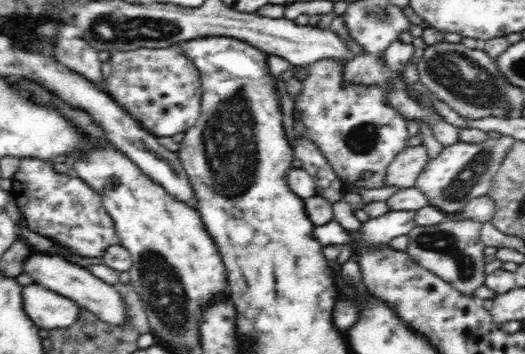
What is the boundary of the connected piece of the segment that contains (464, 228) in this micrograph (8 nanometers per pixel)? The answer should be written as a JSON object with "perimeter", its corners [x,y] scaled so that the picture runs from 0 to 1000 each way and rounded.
{"perimeter":[[[897,619],[851,621],[832,638],[790,638],[775,661],[781,681],[773,715],[800,751],[825,768],[880,831],[905,842],[907,814],[922,802],[928,777],[922,766],[926,695],[916,684],[914,650],[918,630]]]}

